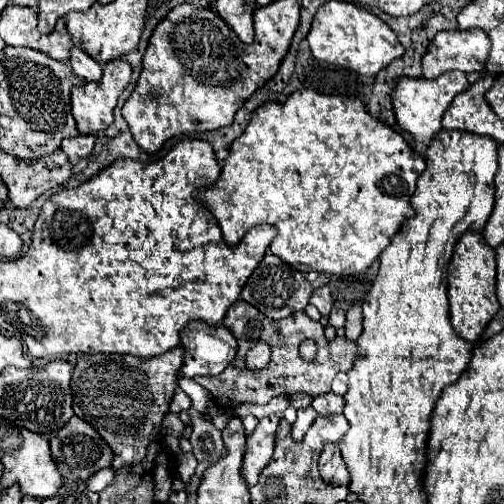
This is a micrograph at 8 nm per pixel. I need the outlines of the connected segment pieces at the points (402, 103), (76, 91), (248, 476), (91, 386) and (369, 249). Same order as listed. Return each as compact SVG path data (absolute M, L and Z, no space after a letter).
M449 71L433 81L425 81L425 79L411 79L411 77L401 77L397 81L397 87L391 95L391 103L393 103L393 111L397 117L397 123L403 131L411 133L411 137L429 147L429 143L433 141L433 137L441 131L441 117L445 113L445 109L449 107L449 103L453 101L455 95L459 95L461 91L465 91L469 87L469 81L465 77L465 73L461 71Z
M115 59L115 61L103 65L103 77L99 83L85 83L83 87L73 87L73 91L71 91L71 105L73 105L71 113L75 117L79 133L95 135L113 123L113 109L117 105L119 95L127 87L129 79L131 79L131 65L125 59Z
M281 413L263 417L259 421L259 425L255 427L255 431L247 437L245 459L243 459L243 467L241 467L247 487L253 487L257 483L259 473L263 471L265 463L269 463L273 457L273 439L275 439L279 419L281 419Z
M175 347L163 355L139 359L133 355L79 355L77 365L73 369L71 377L71 393L73 393L73 411L77 417L87 421L99 435L105 439L105 443L115 453L111 469L119 469L131 463L139 463L145 453L151 439L155 439L161 431L161 423L165 413L169 411L169 401L175 393L179 375L177 371L183 365L183 349Z
M301 89L301 91L295 91L285 103L269 101L253 111L251 121L249 121L247 129L243 131L243 135L229 145L229 155L223 163L219 181L215 185L211 185L209 189L205 189L201 199L205 201L205 207L213 213L213 217L217 219L217 223L223 231L223 237L229 245L237 245L243 239L243 235L249 231L251 225L271 223L271 225L277 225L277 231L279 231L277 237L271 241L271 253L281 257L291 267L299 269L301 273L319 271L319 273L333 273L333 275L355 275L355 273L365 271L381 255L381 251L391 243L391 237L401 231L403 223L415 215L415 211L409 205L409 197L413 195L415 183L417 183L419 175L423 173L423 169L425 169L423 157L419 153L415 153L397 131L393 131L385 123L373 119L365 111L363 103L357 97L323 95L313 89Z

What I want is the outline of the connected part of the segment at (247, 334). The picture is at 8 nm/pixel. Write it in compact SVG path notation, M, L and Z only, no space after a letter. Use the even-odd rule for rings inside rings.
M237 299L225 319L223 327L229 327L233 337L237 339L237 355L229 367L217 375L217 377L197 377L195 381L205 387L211 395L215 405L219 407L235 407L241 403L255 403L255 405L267 405L273 397L291 397L295 393L307 393L309 397L317 397L323 393L331 391L331 381L339 371L349 371L353 369L353 361L357 357L357 343L347 339L347 337L335 337L333 341L327 341L323 337L323 325L319 321L313 321L311 317L301 313L293 313L287 319L273 321L265 317L257 307L245 303L243 299ZM305 339L315 339L319 351L313 361L303 361L299 357L297 347ZM259 343L265 343L271 347L271 359L267 367L251 371L245 367L245 355L247 351Z

